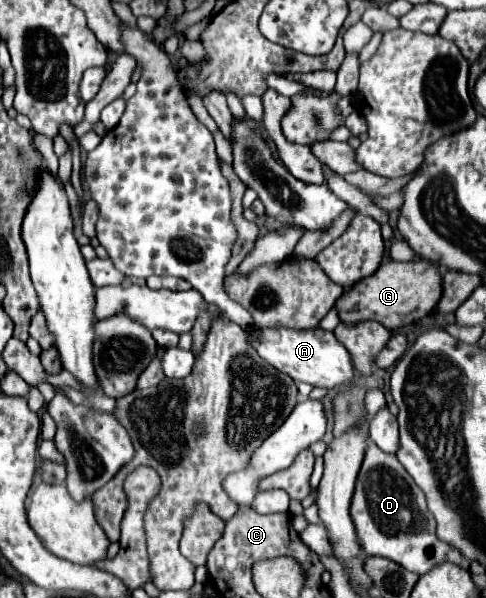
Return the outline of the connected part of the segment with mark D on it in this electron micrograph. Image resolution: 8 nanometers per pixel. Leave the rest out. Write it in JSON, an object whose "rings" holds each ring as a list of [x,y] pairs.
{"rings":[[[369,443],[365,451],[365,461],[361,465],[355,495],[351,501],[351,519],[359,531],[359,543],[363,553],[393,559],[401,567],[425,575],[441,563],[455,563],[469,569],[469,561],[459,555],[453,547],[435,537],[435,521],[425,505],[425,495],[419,491],[415,481],[407,475],[405,467],[395,455],[387,455]]]}

